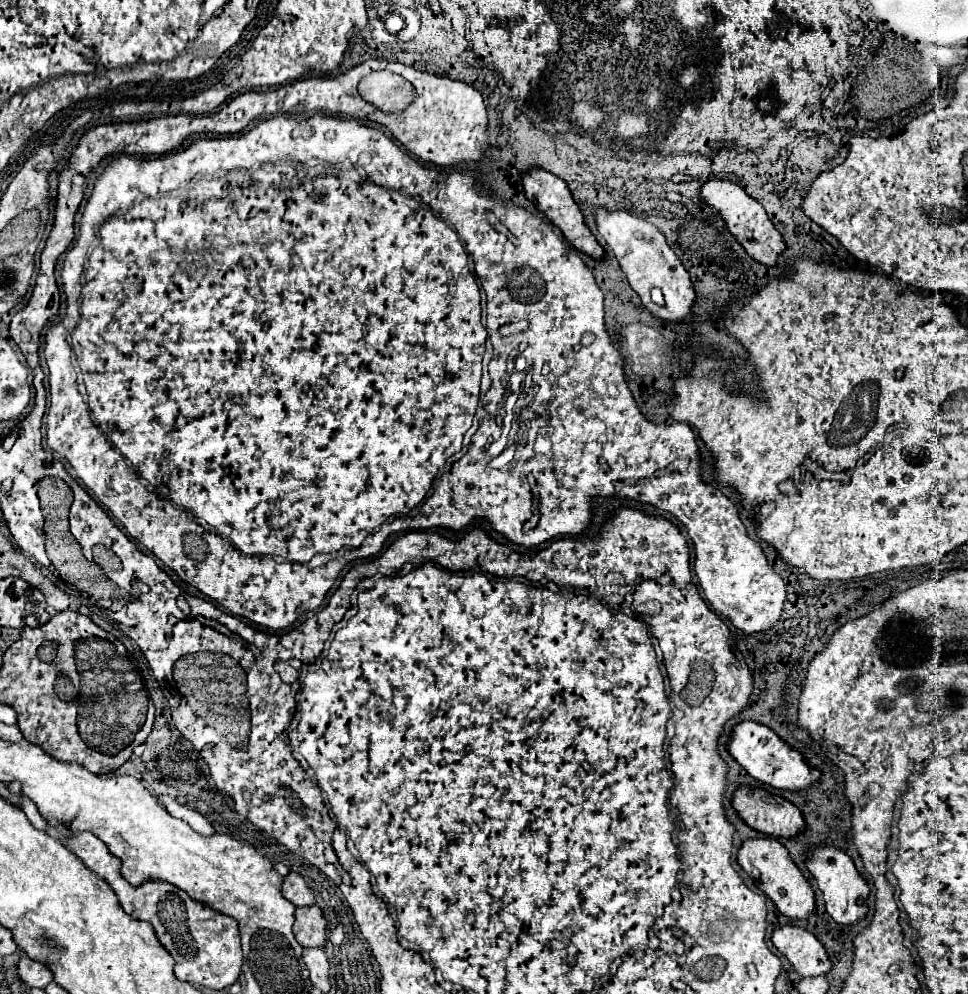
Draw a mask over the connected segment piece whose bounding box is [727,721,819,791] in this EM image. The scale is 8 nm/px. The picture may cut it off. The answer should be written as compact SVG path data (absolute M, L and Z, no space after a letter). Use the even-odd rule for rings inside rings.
M741 721L733 727L731 741L727 743L727 751L753 779L759 779L775 789L799 791L799 789L807 789L819 779L819 771L811 769L799 751L783 743L769 727L755 721Z

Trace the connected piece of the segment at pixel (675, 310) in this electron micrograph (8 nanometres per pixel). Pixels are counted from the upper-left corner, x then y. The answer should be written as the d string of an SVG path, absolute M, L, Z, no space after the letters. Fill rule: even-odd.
M579 203L583 215L593 215L595 223L597 223L597 231L599 235L607 241L609 249L615 253L619 267L623 269L629 285L633 287L633 291L641 297L643 305L661 319L669 319L669 321L685 321L691 315L691 307L695 301L695 291L689 279L689 273L683 269L679 257L675 255L675 251L669 247L665 235L651 223L647 223L645 219L629 213L629 211L609 211L605 207L585 207L583 203ZM651 287L661 287L663 297L665 297L665 305L655 305L651 301Z

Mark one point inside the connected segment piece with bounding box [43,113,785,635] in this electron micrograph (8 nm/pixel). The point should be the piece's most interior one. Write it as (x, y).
(301, 348)

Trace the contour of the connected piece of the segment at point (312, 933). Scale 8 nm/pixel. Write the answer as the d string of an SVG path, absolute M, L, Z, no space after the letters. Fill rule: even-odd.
M317 905L313 907L299 907L295 911L295 925L293 925L295 939L303 947L325 947L325 933L327 921Z

